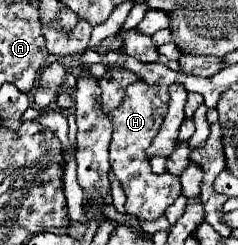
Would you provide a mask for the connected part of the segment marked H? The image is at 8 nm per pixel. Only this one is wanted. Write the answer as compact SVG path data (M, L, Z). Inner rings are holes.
M135 82L135 84L129 84L123 102L109 114L115 126L111 148L109 148L111 170L127 196L127 202L125 202L127 214L135 216L141 222L155 222L157 218L161 218L165 210L181 194L179 178L167 170L163 174L155 174L147 158L147 148L157 136L163 124L163 118L167 114L167 102L169 102L167 88L155 88L145 82Z

